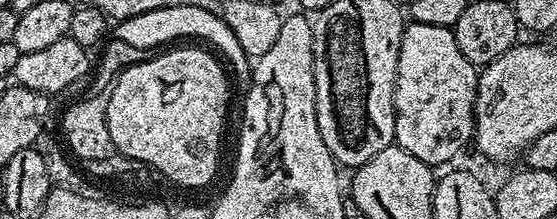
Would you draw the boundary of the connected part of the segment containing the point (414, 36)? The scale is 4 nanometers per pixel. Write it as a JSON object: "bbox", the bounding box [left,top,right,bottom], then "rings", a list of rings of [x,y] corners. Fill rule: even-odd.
{"bbox":[394,23,479,166],"rings":[[[407,23],[402,30],[400,58],[396,66],[394,83],[394,144],[416,154],[420,162],[431,166],[446,164],[466,143],[471,143],[474,134],[474,106],[478,98],[479,69],[456,46],[453,31],[444,26],[424,26]]]}

